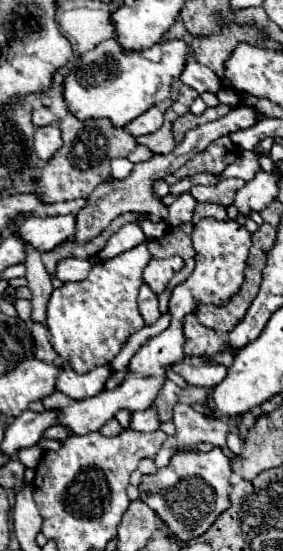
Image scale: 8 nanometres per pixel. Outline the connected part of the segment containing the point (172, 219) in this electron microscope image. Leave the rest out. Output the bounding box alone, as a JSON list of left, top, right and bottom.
[165,195,195,227]

